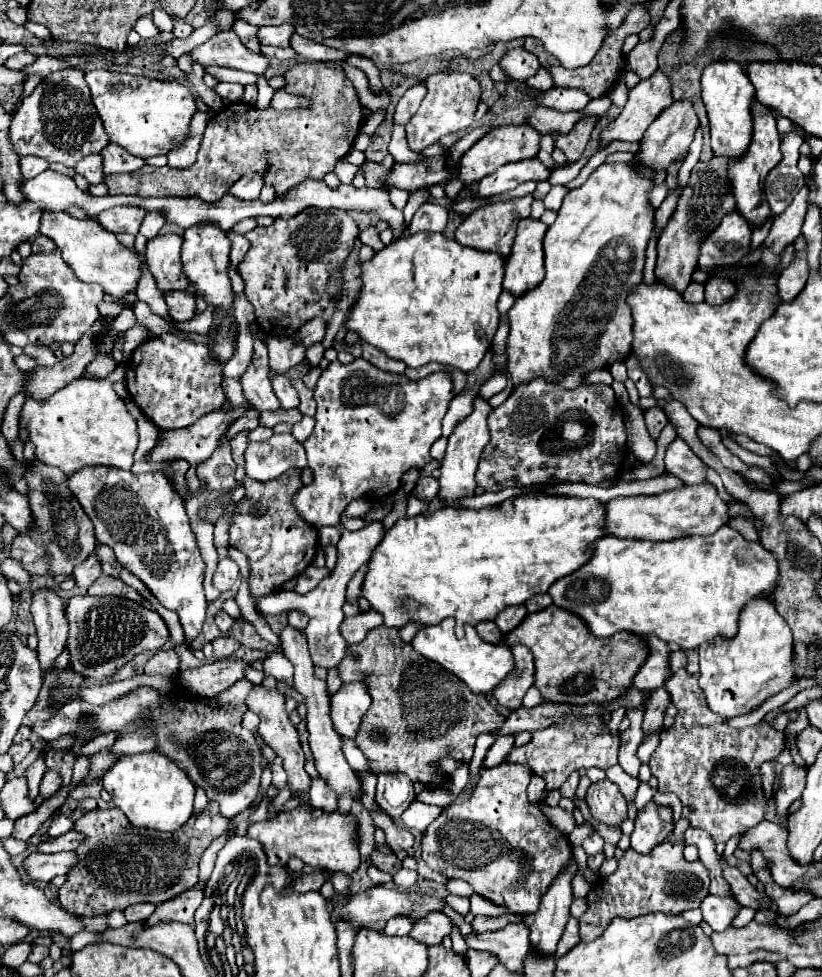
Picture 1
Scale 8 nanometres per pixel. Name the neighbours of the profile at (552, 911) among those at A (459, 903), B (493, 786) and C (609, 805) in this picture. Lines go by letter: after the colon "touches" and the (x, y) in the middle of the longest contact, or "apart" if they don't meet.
A: apart
B: touches (547, 889)
C: apart

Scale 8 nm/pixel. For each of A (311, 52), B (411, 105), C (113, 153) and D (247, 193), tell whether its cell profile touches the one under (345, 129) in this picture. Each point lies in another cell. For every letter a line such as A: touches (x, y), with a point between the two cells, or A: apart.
A: touches (313, 60)
B: apart
C: touches (125, 172)
D: touches (245, 175)

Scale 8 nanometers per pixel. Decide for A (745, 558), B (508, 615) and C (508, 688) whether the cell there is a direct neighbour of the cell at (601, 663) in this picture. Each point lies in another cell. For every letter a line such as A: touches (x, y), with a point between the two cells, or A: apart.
A: touches (589, 629)
B: touches (517, 625)
C: touches (532, 657)

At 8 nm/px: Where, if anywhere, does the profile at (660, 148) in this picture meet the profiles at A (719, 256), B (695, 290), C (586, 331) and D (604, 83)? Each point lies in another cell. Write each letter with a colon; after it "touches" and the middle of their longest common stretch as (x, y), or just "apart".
A: apart
B: apart
C: touches (637, 165)
D: apart

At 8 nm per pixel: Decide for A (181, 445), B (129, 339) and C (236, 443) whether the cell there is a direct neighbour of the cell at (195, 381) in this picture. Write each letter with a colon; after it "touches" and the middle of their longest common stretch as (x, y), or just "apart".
A: touches (191, 423)
B: touches (138, 346)
C: apart

